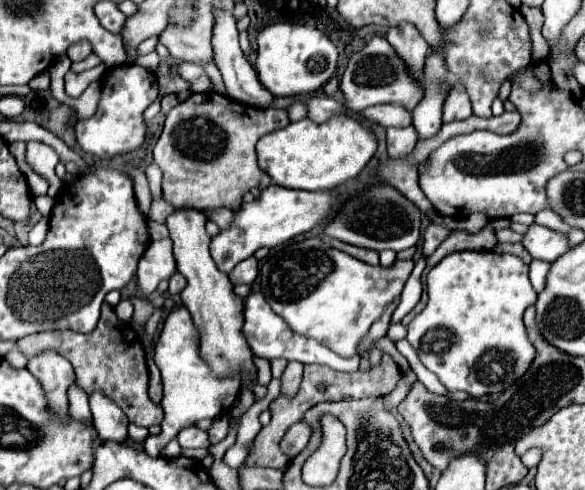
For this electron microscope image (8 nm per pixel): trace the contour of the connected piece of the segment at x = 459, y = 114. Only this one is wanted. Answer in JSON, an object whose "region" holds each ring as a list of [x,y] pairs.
{"region":[[[460,82],[454,84],[454,88],[450,90],[448,98],[444,100],[442,106],[442,114],[444,114],[444,122],[454,122],[454,120],[466,120],[472,116],[472,106],[470,106],[470,98],[464,90],[464,86]]]}

